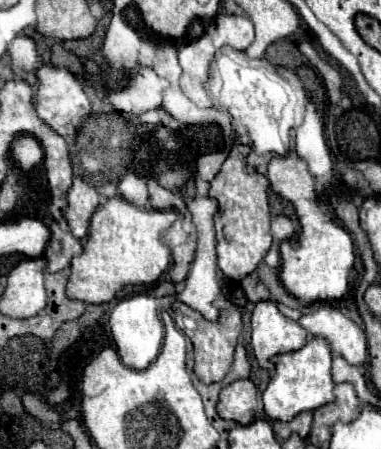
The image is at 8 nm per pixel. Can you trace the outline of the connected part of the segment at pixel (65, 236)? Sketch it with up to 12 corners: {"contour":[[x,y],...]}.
{"contour":[[55,220],[45,254],[47,272],[69,270],[83,244]]}

